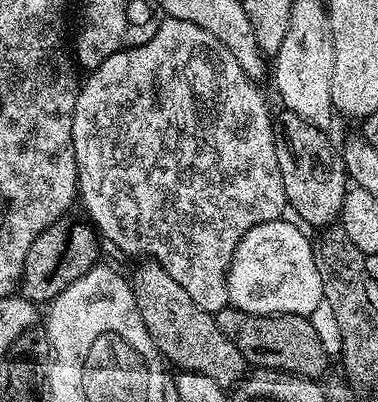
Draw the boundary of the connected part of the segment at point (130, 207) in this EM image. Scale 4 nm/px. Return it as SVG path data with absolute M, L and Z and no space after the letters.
M165 16L159 22L154 31L154 35L145 45L139 45L133 49L123 49L114 55L103 58L97 64L96 68L87 74L88 78L83 78L80 86L80 93L76 96L76 106L74 107L74 115L72 116L72 150L76 156L76 171L78 174L78 201L84 204L87 220L94 226L97 234L105 242L113 241L118 248L124 253L144 253L151 260L158 262L166 271L166 275L170 275L170 279L175 279L181 287L186 287L186 295L190 295L190 299L194 299L194 303L198 303L198 307L202 307L202 311L215 315L218 311L229 308L228 303L228 286L226 284L226 276L228 274L228 264L232 261L234 251L238 247L238 243L246 235L246 231L250 231L254 226L261 225L267 221L277 220L281 216L280 212L285 212L286 202L284 199L284 188L282 187L282 175L280 174L280 164L278 163L278 141L274 136L274 121L268 118L268 109L264 106L264 97L256 90L256 85L251 76L242 71L242 67L238 63L236 56L232 54L231 49L227 49L218 38L210 31L206 31L202 27L198 27L194 23L190 23L186 19L178 19L177 17Z

